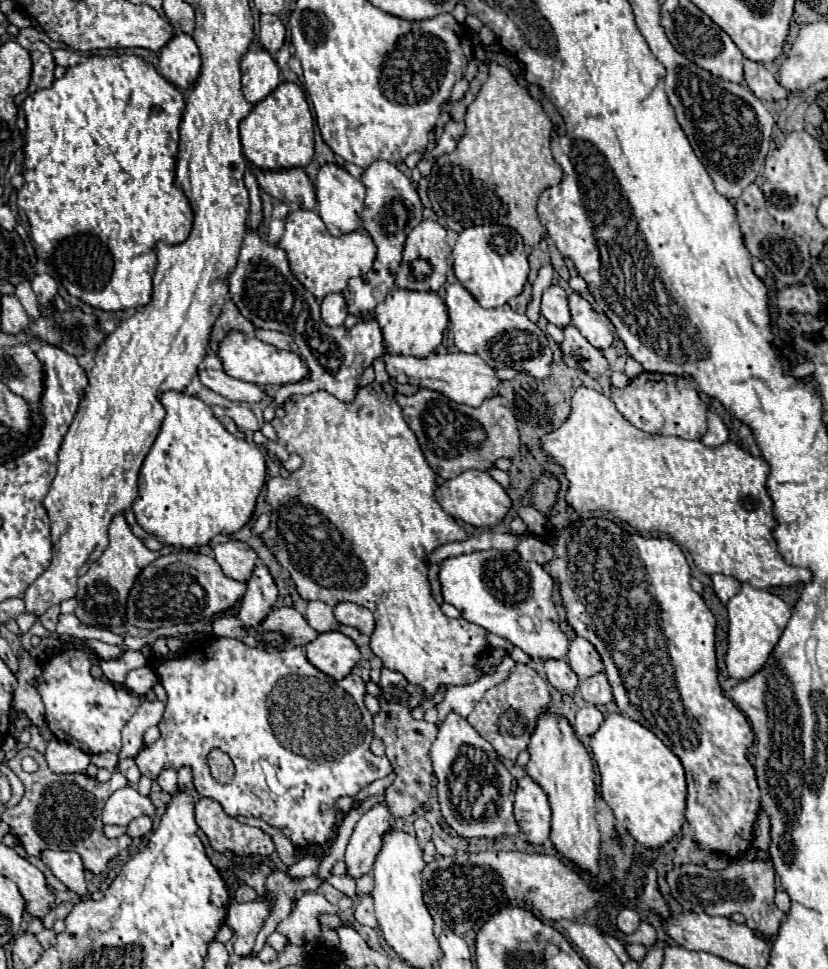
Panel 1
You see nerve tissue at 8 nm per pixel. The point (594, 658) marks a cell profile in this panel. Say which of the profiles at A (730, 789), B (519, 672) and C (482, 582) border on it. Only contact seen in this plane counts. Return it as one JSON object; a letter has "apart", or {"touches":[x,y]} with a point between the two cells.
{"A":{"touches":[595,649]},"B":"apart","C":{"touches":[568,649]}}

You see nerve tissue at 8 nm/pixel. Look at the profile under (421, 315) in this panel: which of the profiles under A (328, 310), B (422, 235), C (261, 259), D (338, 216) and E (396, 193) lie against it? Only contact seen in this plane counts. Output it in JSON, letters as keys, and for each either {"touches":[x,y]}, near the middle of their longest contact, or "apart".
{"A":"apart","B":{"touches":[416,289]},"C":{"touches":[382,334]},"D":"apart","E":{"touches":[382,301]}}

